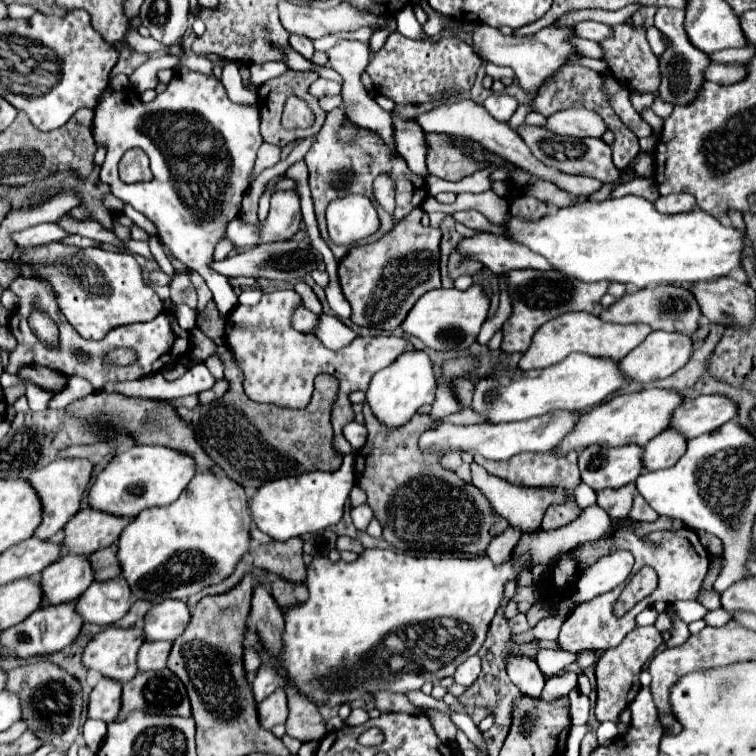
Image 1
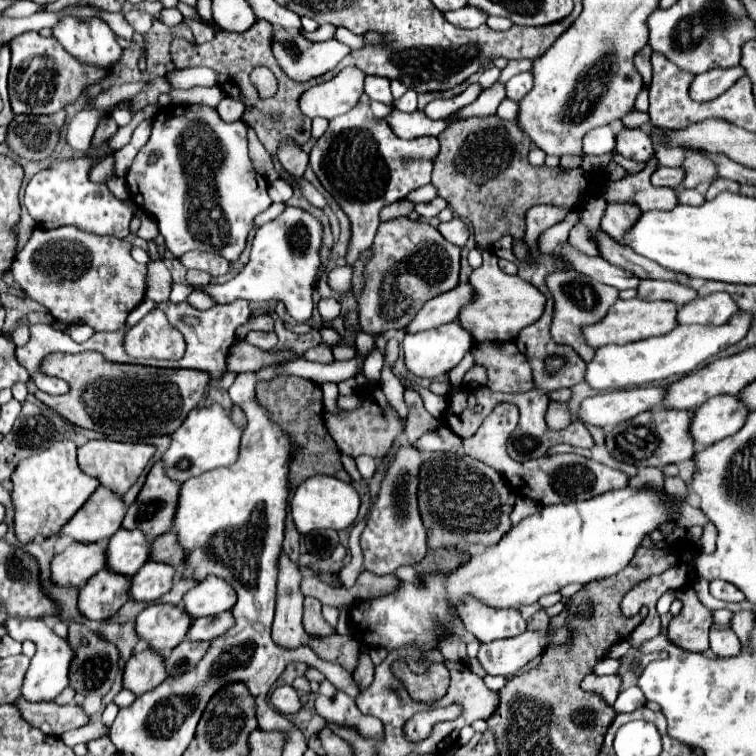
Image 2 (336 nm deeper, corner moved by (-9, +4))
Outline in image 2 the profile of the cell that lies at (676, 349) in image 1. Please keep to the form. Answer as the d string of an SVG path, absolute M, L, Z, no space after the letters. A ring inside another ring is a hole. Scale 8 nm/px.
M715 292L705 298L697 298L677 312L679 324L701 324L701 326L723 326L739 308L733 304L727 292Z

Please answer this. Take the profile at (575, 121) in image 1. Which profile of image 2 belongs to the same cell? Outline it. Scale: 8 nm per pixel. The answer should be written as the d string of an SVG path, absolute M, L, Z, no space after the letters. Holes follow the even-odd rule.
M623 126L621 132L615 138L617 146L615 150L619 154L623 154L629 160L635 162L647 162L649 156L653 154L653 144L651 144L651 136L641 130L641 128L627 128Z

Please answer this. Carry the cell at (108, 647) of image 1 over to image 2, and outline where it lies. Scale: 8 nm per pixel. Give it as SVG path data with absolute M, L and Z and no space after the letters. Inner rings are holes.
M151 604L137 616L135 632L153 652L167 654L185 638L189 624L191 620L185 616L183 608L171 604Z

